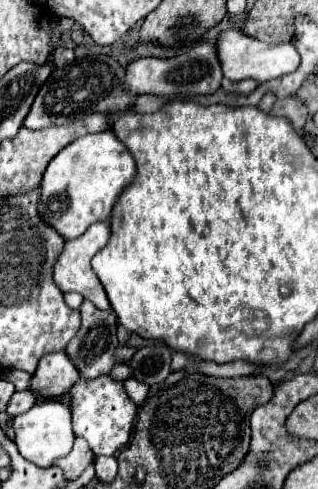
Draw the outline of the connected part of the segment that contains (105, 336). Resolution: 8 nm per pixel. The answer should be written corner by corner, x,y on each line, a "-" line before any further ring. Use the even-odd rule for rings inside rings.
84,301
80,305
80,315
82,315
82,325
78,329
78,333
74,335
74,339
66,345
66,353
72,359
72,363
76,365
76,369
80,371
82,377
86,379
94,379
98,375
110,373
114,365
118,365
116,359
116,347
118,347
118,339
116,339
116,315
112,311
100,311
96,309
90,301

